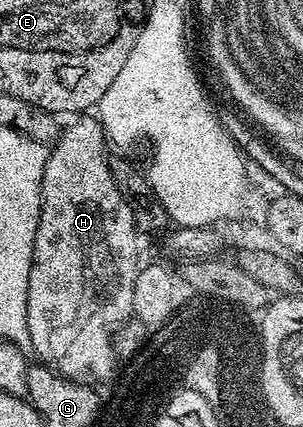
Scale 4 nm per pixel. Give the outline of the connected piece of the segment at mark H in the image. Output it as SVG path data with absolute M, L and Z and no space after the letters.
M79 116L74 120L68 121L71 123L69 123L68 126L64 125L62 127L59 137L55 139L47 156L45 172L43 173L43 183L41 184L41 204L43 207L41 208L41 216L39 217L39 223L37 224L37 236L35 237L35 243L33 244L33 260L31 261L31 271L29 272L29 292L27 293L27 323L29 324L29 336L31 337L31 350L33 351L33 354L36 354L36 356L39 357L36 359L38 359L42 365L50 366L56 374L61 374L64 378L71 379L72 382L96 384L95 382L101 381L102 378L109 377L111 374L111 369L114 368L115 362L117 363L117 355L113 345L115 331L118 330L124 322L128 321L132 315L134 315L134 286L137 284L137 276L141 267L141 261L139 261L139 241L141 241L141 235L139 231L135 229L135 221L133 220L133 212L131 211L130 204L128 204L121 196L121 192L117 188L117 184L109 172L109 153L107 154L107 142L109 146L109 138L105 133L104 123L100 121L98 117L96 117L97 119L87 117L91 116Z

